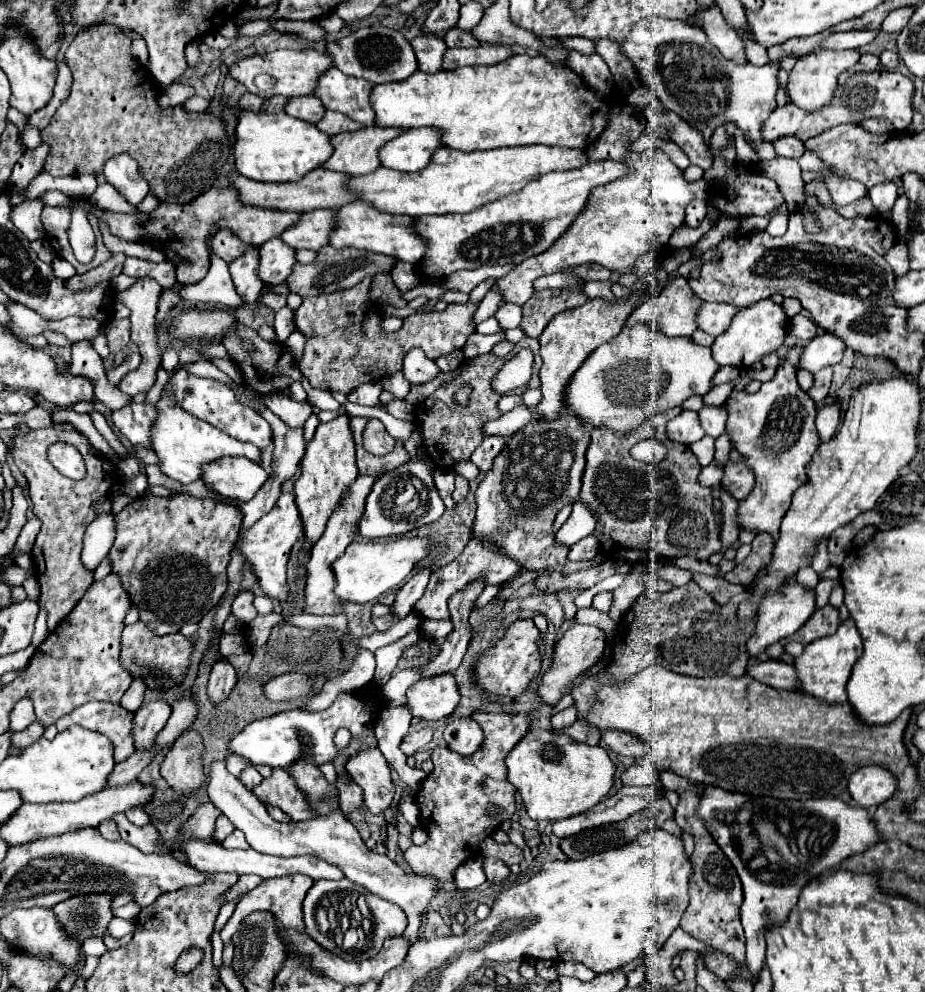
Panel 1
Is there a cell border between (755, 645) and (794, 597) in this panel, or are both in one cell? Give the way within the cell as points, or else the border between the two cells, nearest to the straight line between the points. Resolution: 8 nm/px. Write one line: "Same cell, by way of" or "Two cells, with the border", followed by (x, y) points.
Same cell, by way of (796, 606)

